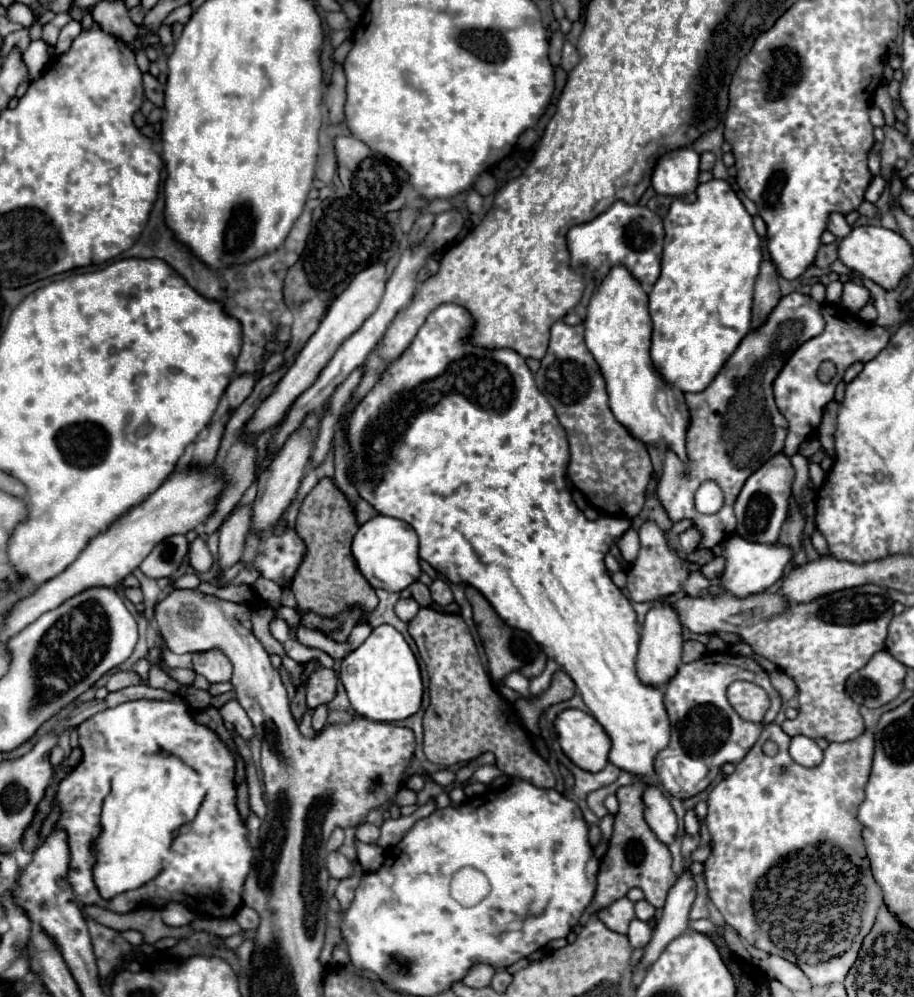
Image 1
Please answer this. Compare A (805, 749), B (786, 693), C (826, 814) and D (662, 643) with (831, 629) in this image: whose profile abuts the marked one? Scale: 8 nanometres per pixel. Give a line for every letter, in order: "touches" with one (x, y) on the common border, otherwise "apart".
A: touches (804, 736)
B: touches (790, 678)
C: touches (849, 740)
D: touches (678, 614)

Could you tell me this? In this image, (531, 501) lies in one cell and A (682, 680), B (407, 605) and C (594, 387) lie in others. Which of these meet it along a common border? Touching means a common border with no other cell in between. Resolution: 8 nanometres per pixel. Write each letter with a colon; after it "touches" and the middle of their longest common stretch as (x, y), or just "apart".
A: touches (669, 734)
B: apart
C: touches (559, 423)

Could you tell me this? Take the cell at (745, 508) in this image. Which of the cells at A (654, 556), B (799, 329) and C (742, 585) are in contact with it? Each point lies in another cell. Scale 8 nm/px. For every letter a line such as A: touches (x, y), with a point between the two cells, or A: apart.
A: apart
B: touches (744, 484)
C: touches (752, 540)

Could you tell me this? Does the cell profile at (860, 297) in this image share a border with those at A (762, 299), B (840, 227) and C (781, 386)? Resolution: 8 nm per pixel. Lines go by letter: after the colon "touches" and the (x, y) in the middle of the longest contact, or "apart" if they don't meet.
A: apart
B: apart
C: touches (847, 308)

